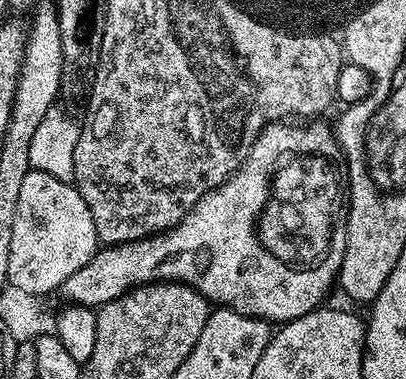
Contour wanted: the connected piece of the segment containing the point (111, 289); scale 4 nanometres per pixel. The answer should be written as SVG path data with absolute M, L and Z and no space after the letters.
M295 121L272 123L257 137L249 157L241 164L238 171L220 187L214 187L208 195L201 197L201 201L197 203L195 208L170 231L148 235L146 239L135 239L132 243L100 246L93 258L85 265L81 265L81 269L77 269L77 273L65 277L65 281L59 286L58 294L64 295L68 304L98 309L104 303L113 301L125 292L132 291L144 283L176 281L194 287L212 304L230 307L232 311L240 311L243 315L253 315L256 319L266 319L272 325L282 325L297 317L305 317L305 313L314 311L326 300L323 298L330 293L331 286L333 288L336 286L339 270L345 257L345 245L347 244L347 217L349 214L347 164L343 158L343 148L339 146L336 139L336 132L330 126L327 128L325 124L319 122L323 121L311 121L306 125L300 125Z

